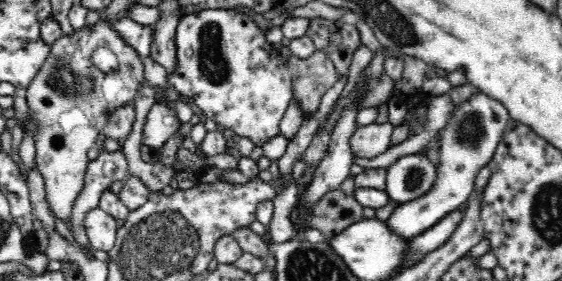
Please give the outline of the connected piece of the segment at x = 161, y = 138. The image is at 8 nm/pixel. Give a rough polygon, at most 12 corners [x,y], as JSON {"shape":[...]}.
{"shape":[[154,102],[142,145],[156,152],[180,123],[177,109]]}

